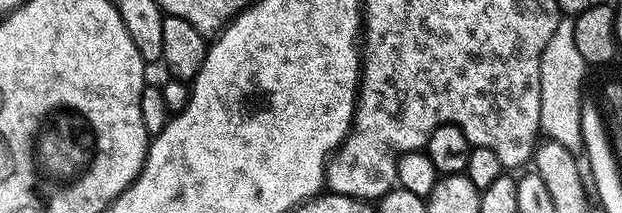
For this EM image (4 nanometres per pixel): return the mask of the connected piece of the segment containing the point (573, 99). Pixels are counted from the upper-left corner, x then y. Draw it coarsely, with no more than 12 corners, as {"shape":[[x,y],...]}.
{"shape":[[561,18],[540,62],[545,140],[584,150],[586,64]]}

